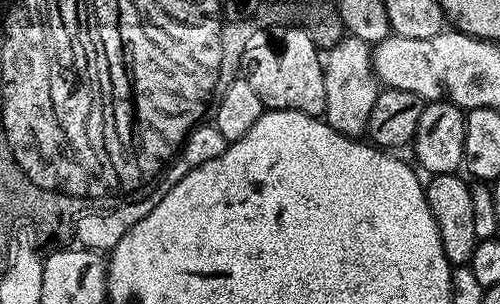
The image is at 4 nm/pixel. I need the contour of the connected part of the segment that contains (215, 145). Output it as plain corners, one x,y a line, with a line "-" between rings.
214,123
196,125
190,135
183,140
183,148
175,154
173,160
163,170
157,187
149,191
151,197
147,201
139,202
137,205
124,206
123,209
115,210
115,214
108,214
107,217
104,217
103,214
100,217
86,217
84,213
80,213
73,226
74,240
84,249
96,251
114,249
115,245
121,243
121,239
134,225
141,223
141,219
145,219
145,215
149,215
149,211
153,211
153,207
157,207
157,203
161,203
161,199
165,195
169,195
169,191
173,191
173,187
177,187
177,183
181,183
181,179
185,179
185,175
189,175
189,171
201,167
201,163
209,163
209,159
217,159
217,155
226,151
228,144
225,135
221,135
221,131
217,131

